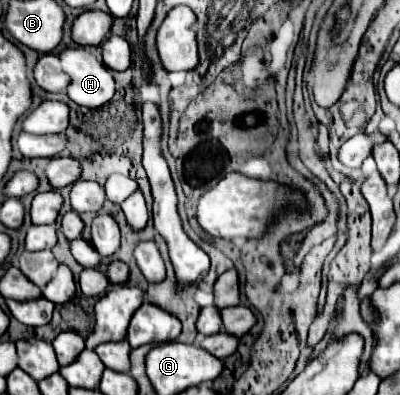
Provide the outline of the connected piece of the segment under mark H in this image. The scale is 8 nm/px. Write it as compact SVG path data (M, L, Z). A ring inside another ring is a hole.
M66 48L58 58L62 70L70 76L66 94L72 102L86 108L100 108L114 96L114 78L96 56L84 48Z

